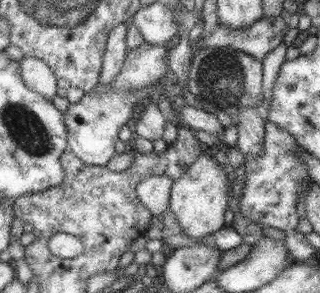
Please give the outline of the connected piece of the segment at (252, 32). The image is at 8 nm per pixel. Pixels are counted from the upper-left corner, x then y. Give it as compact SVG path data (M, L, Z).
M280 16L269 19L261 17L244 29L234 29L234 31L217 25L208 38L199 36L197 48L231 46L261 62L269 51L273 51L282 43L283 35L288 29L287 23Z

